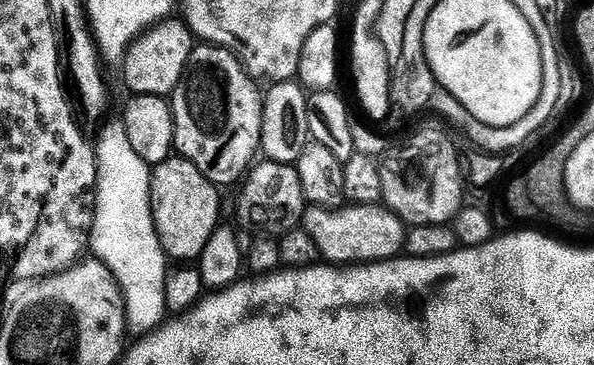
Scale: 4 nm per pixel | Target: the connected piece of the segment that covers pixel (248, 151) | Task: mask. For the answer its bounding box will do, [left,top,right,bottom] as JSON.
[171,42,263,186]

